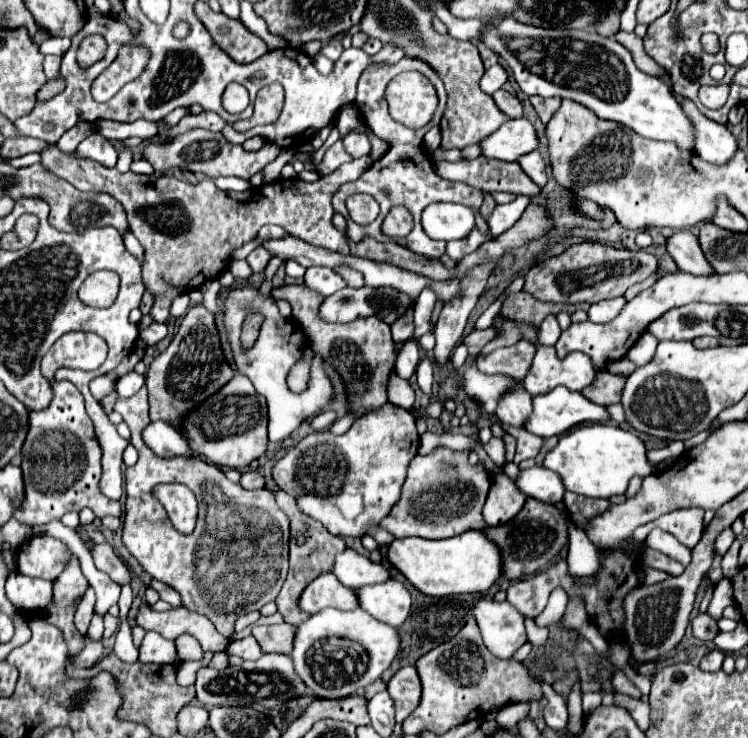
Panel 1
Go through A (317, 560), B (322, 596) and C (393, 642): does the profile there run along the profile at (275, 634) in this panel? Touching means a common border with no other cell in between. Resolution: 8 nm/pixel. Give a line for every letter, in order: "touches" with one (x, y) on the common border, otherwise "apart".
A: touches (290, 623)
B: apart
C: touches (293, 639)

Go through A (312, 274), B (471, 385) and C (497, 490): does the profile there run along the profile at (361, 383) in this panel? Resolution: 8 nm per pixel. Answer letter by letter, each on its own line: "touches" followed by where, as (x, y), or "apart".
A: touches (313, 290)
B: apart
C: apart

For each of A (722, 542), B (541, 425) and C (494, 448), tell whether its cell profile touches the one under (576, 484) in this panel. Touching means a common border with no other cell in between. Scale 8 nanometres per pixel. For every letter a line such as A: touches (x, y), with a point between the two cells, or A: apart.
A: apart
B: touches (584, 423)
C: apart

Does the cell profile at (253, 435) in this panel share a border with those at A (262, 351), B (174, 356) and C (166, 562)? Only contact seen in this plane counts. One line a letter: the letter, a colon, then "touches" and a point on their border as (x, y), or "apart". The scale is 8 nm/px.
A: touches (258, 394)
B: touches (204, 401)
C: touches (208, 461)

